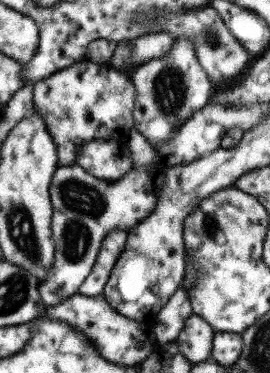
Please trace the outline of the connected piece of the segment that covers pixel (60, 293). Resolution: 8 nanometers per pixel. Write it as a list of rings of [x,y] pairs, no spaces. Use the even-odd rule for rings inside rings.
[[[157,163],[146,167],[132,169],[120,180],[100,180],[88,174],[81,166],[60,166],[54,171],[52,182],[49,183],[49,198],[52,203],[52,240],[55,244],[54,264],[48,269],[46,279],[39,283],[38,292],[46,306],[56,306],[70,296],[79,292],[80,285],[88,278],[96,262],[102,241],[108,232],[114,229],[124,231],[131,228],[146,218],[158,204],[159,192],[164,186],[165,166]]]

